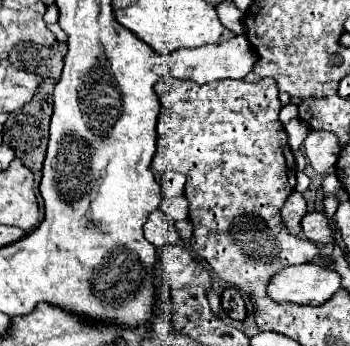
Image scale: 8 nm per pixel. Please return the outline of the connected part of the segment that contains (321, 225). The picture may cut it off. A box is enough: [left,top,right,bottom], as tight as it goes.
[302,212,334,244]

